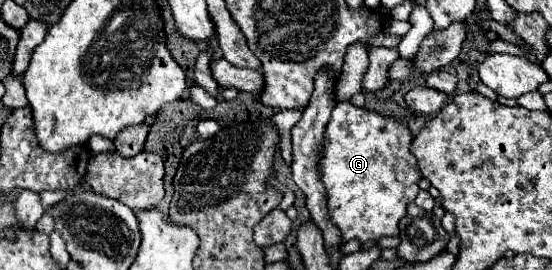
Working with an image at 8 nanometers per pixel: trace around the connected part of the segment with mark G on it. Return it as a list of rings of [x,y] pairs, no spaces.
[[[348,101],[338,103],[332,111],[332,119],[326,127],[326,149],[320,159],[322,165],[322,183],[328,191],[328,207],[332,223],[342,231],[344,241],[360,239],[380,239],[384,235],[398,235],[398,223],[406,215],[408,203],[412,203],[420,191],[420,171],[416,167],[416,159],[410,153],[412,133],[408,125],[392,115],[382,115],[376,111],[368,111],[364,107],[356,107]]]

